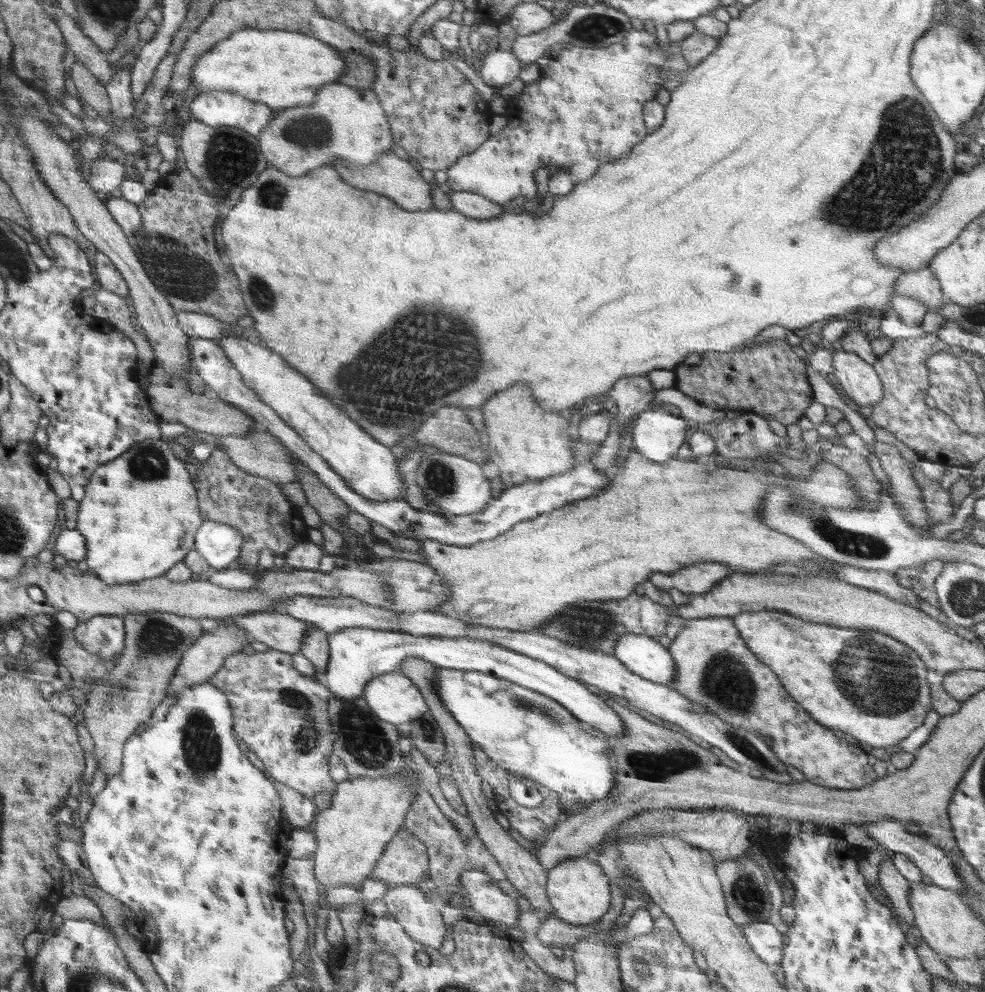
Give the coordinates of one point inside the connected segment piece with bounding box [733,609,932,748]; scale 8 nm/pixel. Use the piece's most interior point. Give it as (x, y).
(867, 684)

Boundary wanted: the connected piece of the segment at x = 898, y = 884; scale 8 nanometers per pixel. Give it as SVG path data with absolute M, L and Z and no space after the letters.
M886 856L878 868L879 884L884 892L888 892L888 897L892 901L892 906L896 908L897 915L904 920L906 926L914 926L914 912L912 912L910 897L908 897L913 882L898 872L890 857Z

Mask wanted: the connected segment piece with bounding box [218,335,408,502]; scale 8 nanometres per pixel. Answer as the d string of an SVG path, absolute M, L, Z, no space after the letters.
M222 337L220 346L230 356L243 383L254 390L258 398L276 411L276 414L295 430L317 452L344 482L368 500L400 500L407 490L407 481L400 477L399 461L390 447L380 444L361 425L332 400L320 393L307 376L291 367L279 353L267 346L238 337Z

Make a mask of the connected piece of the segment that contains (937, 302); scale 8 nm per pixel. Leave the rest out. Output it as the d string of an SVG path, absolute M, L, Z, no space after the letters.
M926 263L918 270L905 271L894 284L894 295L904 295L922 302L929 311L938 312L944 304L948 304L948 297L942 292L940 283L932 269Z

